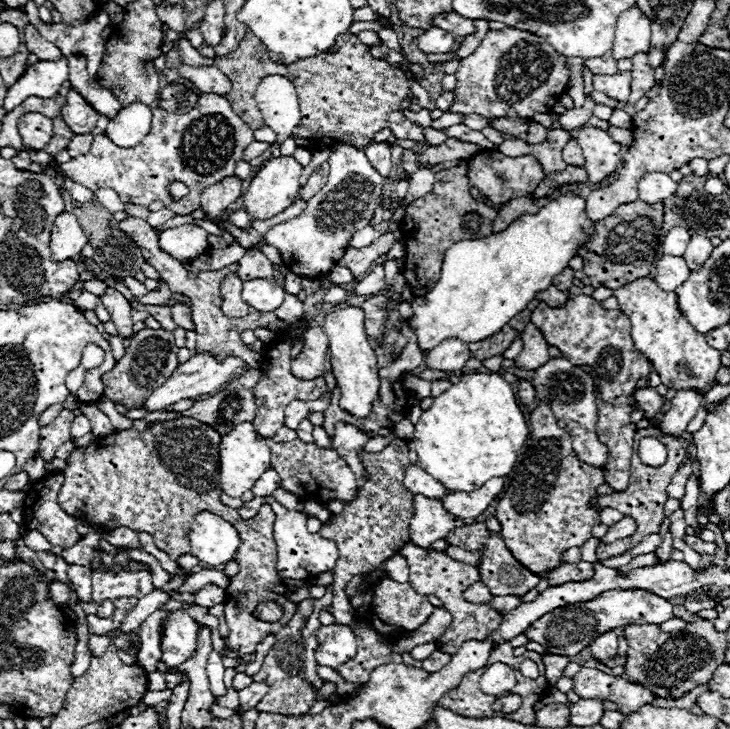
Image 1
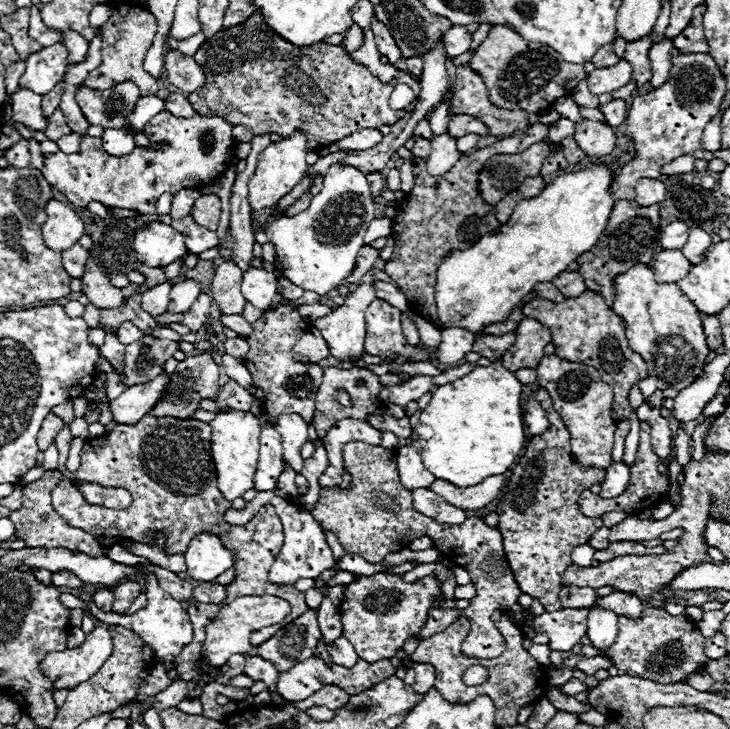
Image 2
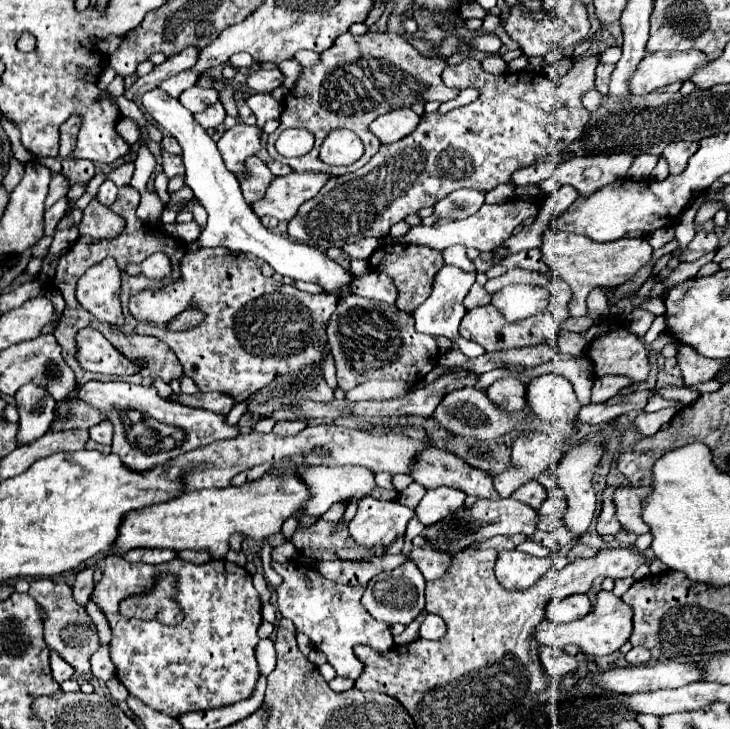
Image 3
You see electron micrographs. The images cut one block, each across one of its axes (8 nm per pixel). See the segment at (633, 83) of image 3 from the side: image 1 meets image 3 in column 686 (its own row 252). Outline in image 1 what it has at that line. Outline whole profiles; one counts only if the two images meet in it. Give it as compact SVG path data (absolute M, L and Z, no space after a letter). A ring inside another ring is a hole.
M64 212L56 216L56 222L50 230L50 250L52 258L60 260L74 260L80 250L88 244L84 230L80 228L74 214Z

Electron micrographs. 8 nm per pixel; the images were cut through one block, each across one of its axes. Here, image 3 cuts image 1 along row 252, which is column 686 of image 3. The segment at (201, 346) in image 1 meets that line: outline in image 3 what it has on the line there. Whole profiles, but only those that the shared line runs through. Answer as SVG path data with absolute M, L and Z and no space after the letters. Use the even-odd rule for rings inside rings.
M678 142L678 144L668 144L664 150L664 158L670 164L670 174L680 174L686 166L692 154L696 154L698 142Z

